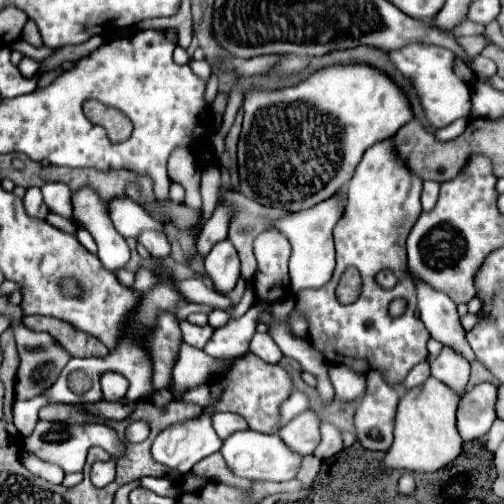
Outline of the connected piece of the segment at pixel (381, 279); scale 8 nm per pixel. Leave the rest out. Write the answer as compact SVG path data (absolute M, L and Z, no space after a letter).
M380 270L380 274L376 276L376 282L384 288L394 288L398 284L398 276L392 270Z

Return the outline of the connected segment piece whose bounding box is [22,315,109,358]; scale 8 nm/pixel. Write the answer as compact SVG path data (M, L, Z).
M32 315L24 316L22 322L30 330L48 332L60 346L64 346L70 352L70 356L78 356L78 358L105 357L109 352L100 340L72 328L70 324L64 324L62 320L42 315Z

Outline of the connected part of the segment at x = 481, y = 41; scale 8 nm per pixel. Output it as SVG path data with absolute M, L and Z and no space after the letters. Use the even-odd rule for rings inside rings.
M466 36L466 38L458 38L458 40L470 56L478 56L490 44L490 40L486 36Z

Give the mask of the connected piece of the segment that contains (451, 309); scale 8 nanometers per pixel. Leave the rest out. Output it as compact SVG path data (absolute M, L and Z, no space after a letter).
M412 276L412 280L418 292L418 312L430 336L474 362L474 352L466 342L466 330L460 324L456 304L444 292L436 292L416 276Z

